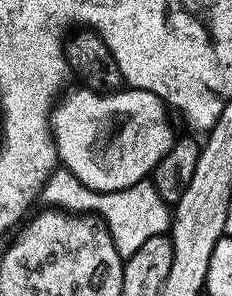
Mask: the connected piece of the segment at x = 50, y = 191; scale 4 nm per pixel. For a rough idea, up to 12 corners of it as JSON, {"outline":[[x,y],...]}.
{"outline":[[59,167],[41,199],[99,214],[118,253],[131,257],[166,234],[168,202],[149,179],[91,190]]}

